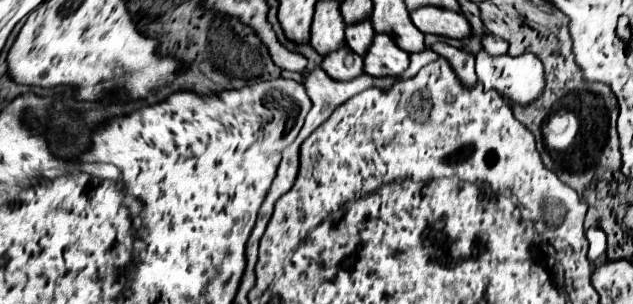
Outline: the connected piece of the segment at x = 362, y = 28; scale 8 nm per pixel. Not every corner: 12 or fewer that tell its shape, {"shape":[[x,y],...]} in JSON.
{"shape":[[368,19],[346,27],[346,43],[366,55],[374,33]]}

